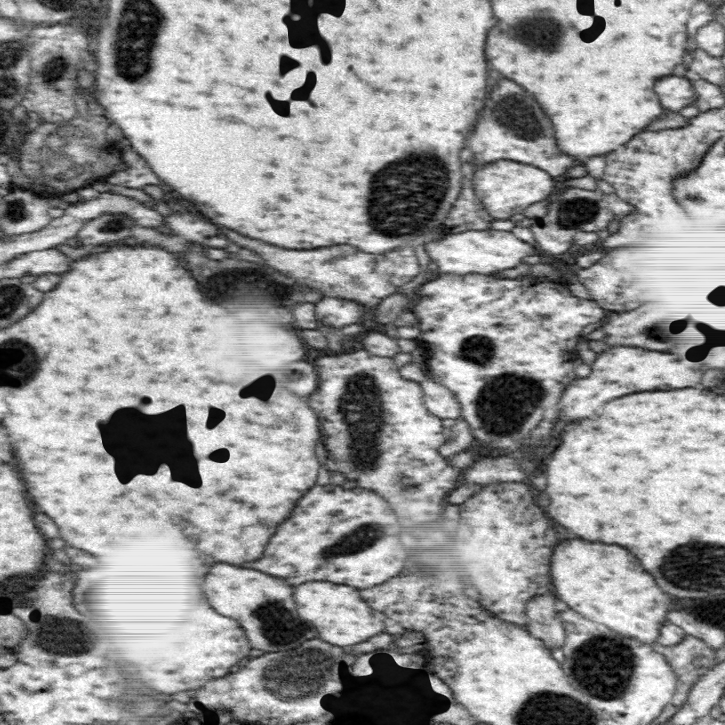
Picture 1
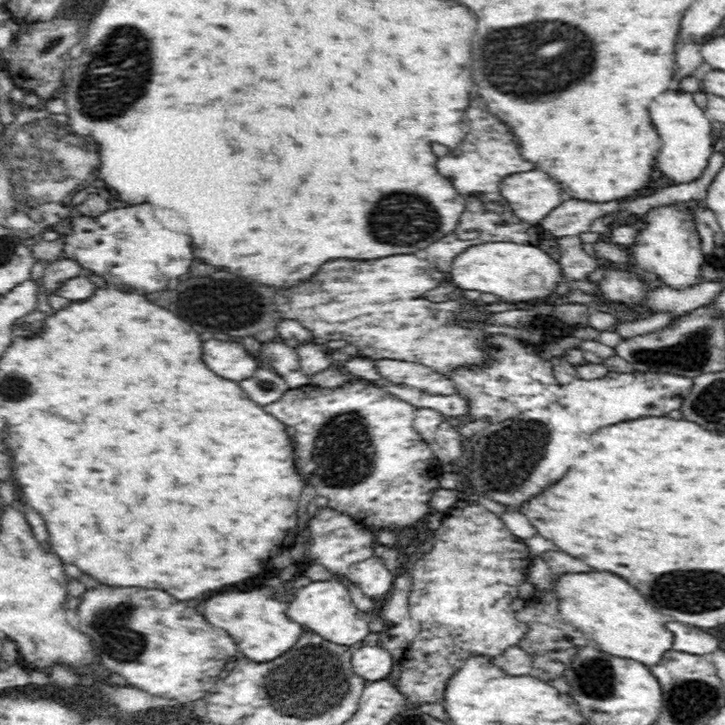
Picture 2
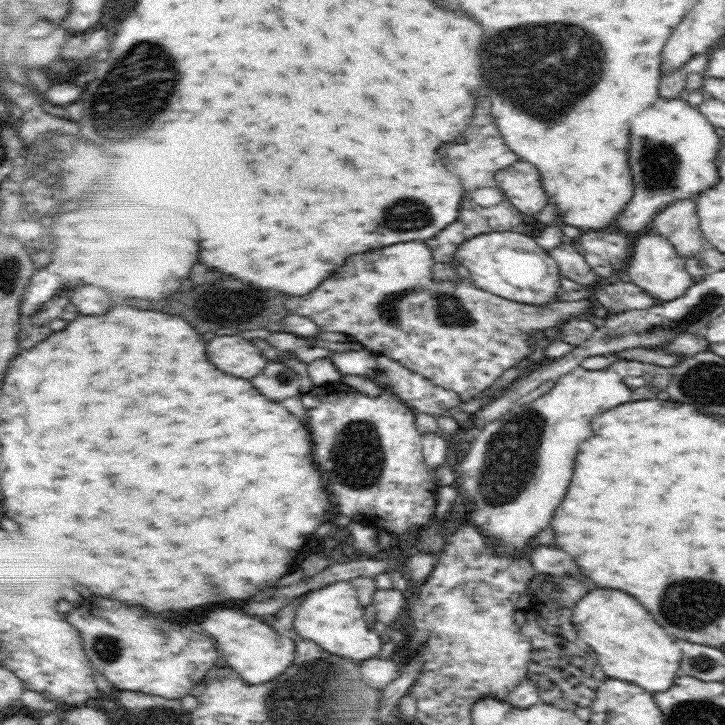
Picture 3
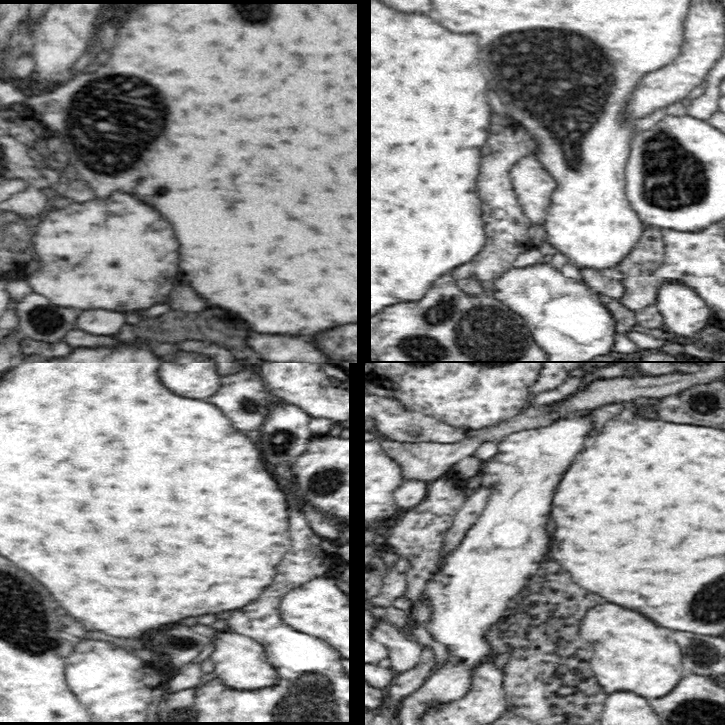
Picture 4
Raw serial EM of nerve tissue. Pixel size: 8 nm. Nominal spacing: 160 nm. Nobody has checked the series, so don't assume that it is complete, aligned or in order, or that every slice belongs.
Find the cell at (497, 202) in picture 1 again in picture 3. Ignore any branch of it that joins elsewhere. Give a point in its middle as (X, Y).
(519, 184)

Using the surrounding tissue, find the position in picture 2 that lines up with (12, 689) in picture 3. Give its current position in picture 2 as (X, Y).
(23, 705)

